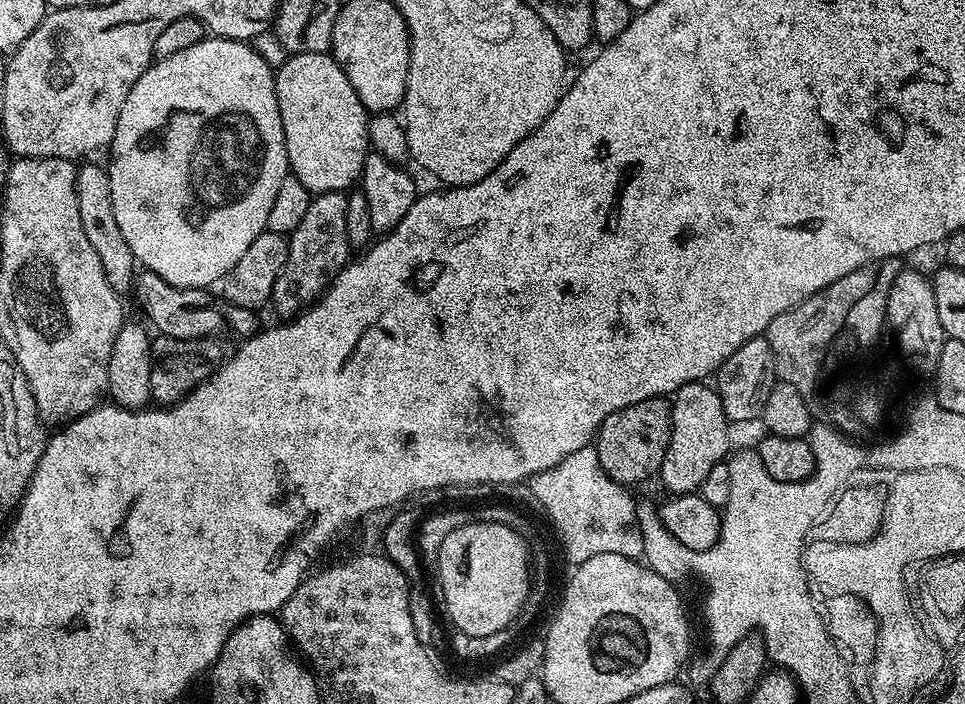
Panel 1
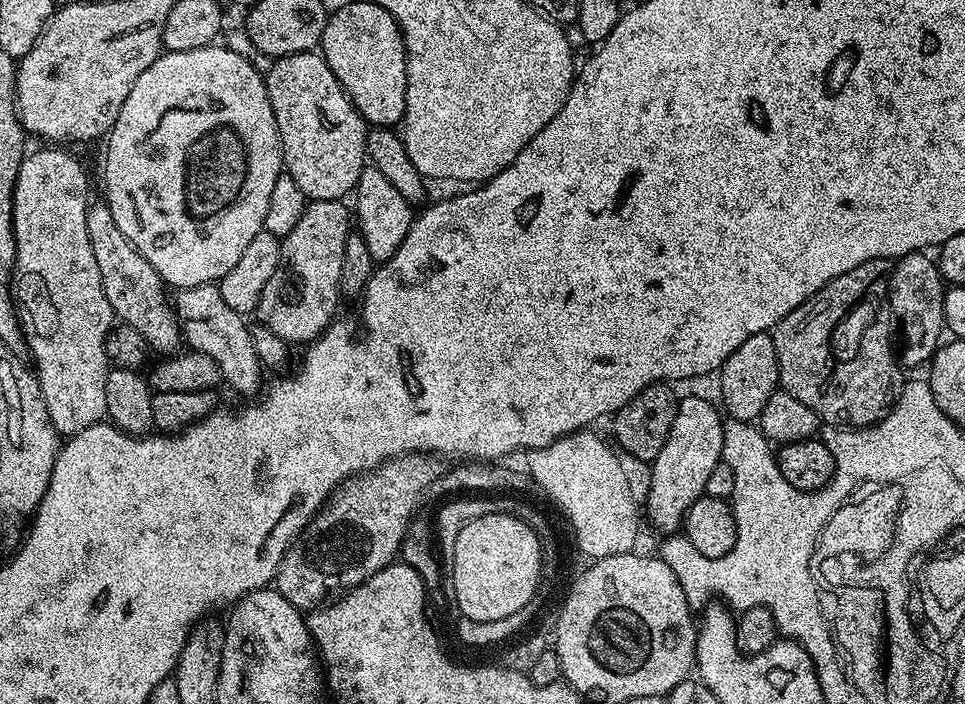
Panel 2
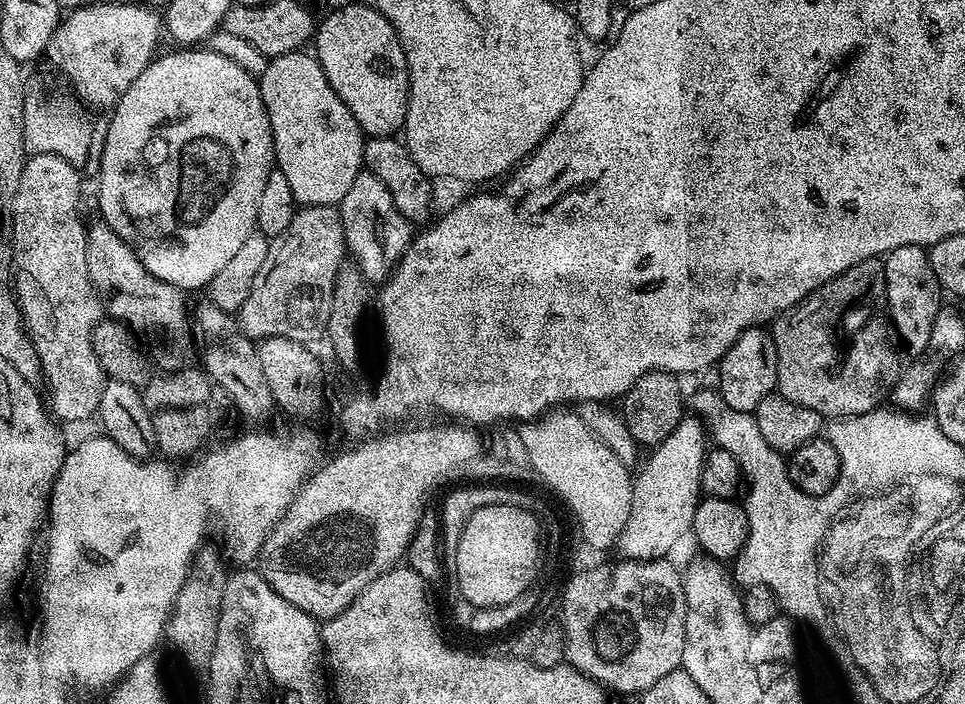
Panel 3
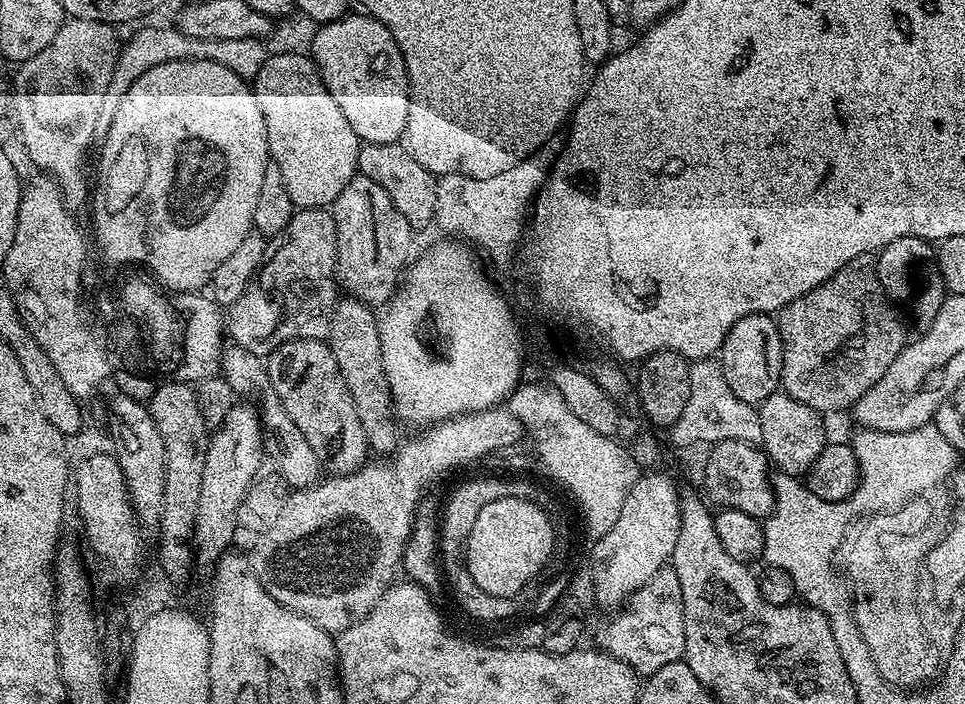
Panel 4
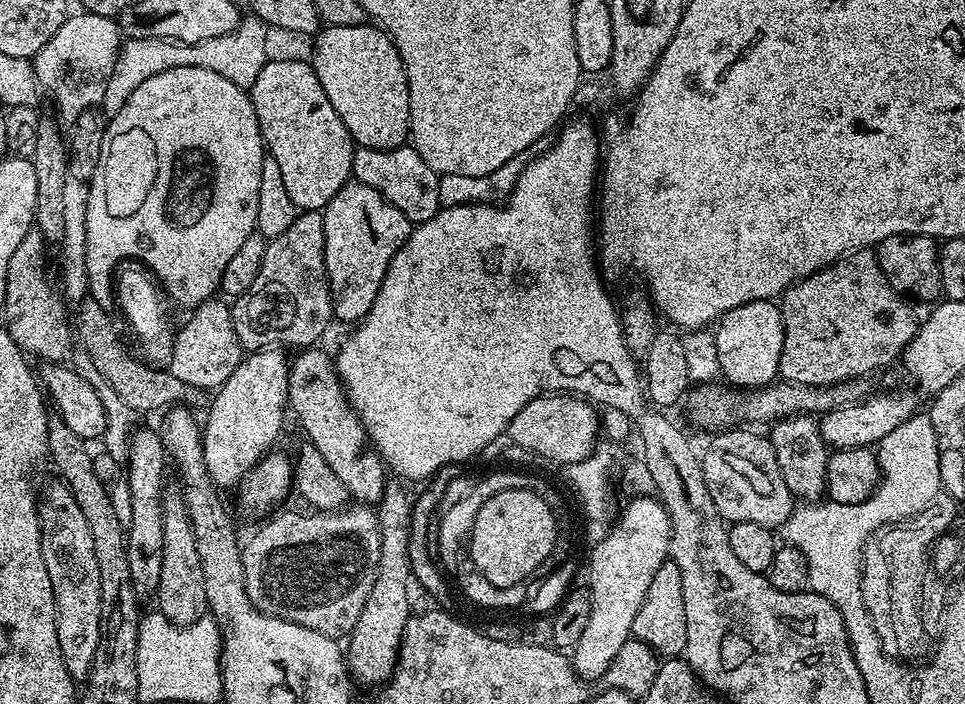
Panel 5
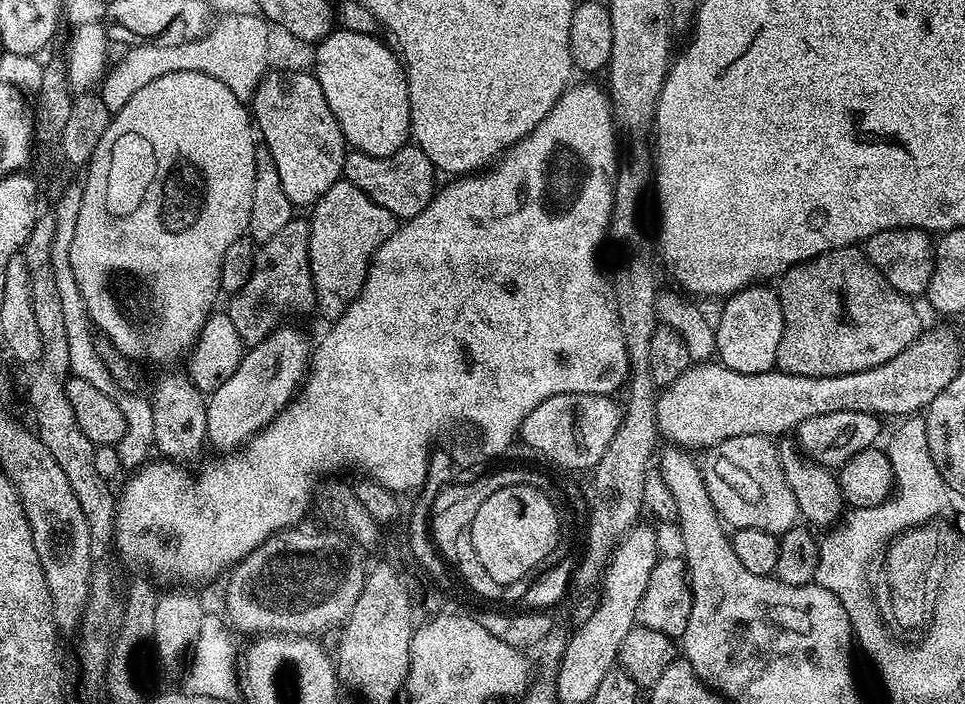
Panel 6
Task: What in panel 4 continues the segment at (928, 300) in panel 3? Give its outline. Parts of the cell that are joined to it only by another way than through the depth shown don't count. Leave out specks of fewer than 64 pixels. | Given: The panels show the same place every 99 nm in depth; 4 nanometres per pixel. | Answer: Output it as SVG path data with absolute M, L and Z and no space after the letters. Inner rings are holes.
M894 238L894 242L880 249L876 256L876 269L889 300L912 307L917 329L923 330L931 326L934 318L938 318L938 310L942 310L946 295L937 249L922 238Z

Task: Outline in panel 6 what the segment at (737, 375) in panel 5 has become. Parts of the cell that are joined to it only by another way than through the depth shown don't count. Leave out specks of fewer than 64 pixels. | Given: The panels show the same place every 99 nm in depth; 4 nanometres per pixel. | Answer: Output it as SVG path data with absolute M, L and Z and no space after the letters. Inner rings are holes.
M753 282L738 292L733 292L723 301L724 309L720 312L720 321L715 321L716 329L716 356L719 363L724 364L730 370L738 370L738 374L762 374L771 372L776 368L776 355L778 354L778 342L782 342L782 330L784 319L782 318L782 306L779 295L768 288L763 288L763 283Z

